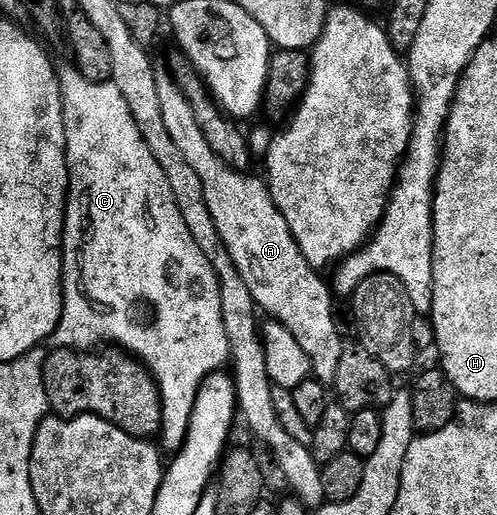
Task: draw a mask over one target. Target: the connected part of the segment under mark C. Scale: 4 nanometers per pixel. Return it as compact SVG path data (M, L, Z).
M68 62L65 68L61 67L59 69L58 75L60 77L60 92L64 95L64 125L66 126L66 142L68 143L68 210L64 217L64 246L69 257L76 256L76 288L69 287L65 293L64 300L64 314L60 319L60 324L56 328L54 333L55 343L60 346L71 346L77 350L92 350L97 346L119 346L123 351L141 359L145 364L148 365L152 370L152 375L156 377L156 383L160 386L160 391L162 393L162 399L164 402L164 419L165 426L162 430L162 437L164 436L163 447L169 448L172 454L179 452L180 448L184 445L184 440L188 437L189 425L193 422L193 408L197 403L197 396L200 393L200 388L203 387L204 381L212 375L213 372L219 372L225 367L224 363L227 365L229 363L232 347L228 341L228 334L226 332L226 322L224 321L224 311L222 310L222 290L220 289L220 276L216 272L216 268L212 265L209 253L203 252L198 246L198 242L193 238L190 226L186 226L186 218L182 214L182 210L178 202L176 201L176 195L174 190L170 186L168 181L168 175L164 172L163 166L160 165L160 160L156 157L140 127L138 122L122 90L115 84L115 82L93 82L91 80L85 79L84 75L80 73L80 69L76 67L75 63Z

